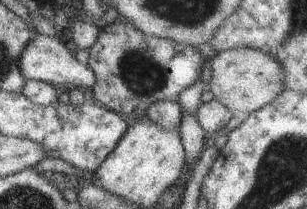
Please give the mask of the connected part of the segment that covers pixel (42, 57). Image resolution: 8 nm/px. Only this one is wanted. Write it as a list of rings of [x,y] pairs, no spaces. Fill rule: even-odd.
[[[45,34],[34,35],[27,43],[26,49],[22,51],[22,57],[18,59],[20,73],[27,80],[38,80],[53,86],[70,85],[70,88],[92,87],[95,84],[95,72],[90,69],[88,64],[78,62],[74,53],[68,50],[65,38],[47,36]]]

